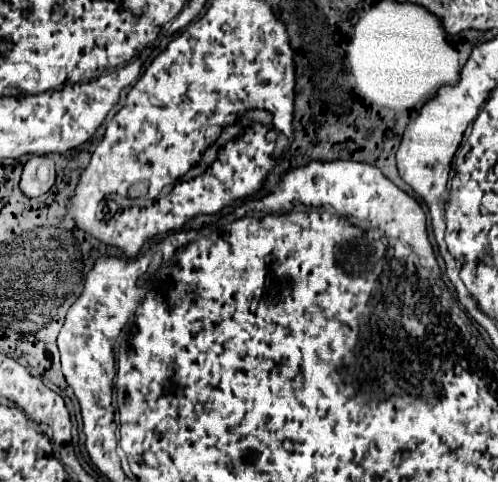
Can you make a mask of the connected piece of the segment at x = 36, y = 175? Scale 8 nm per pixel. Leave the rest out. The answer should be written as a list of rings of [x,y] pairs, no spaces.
[[[32,157],[26,161],[22,179],[20,179],[20,191],[26,197],[38,197],[44,195],[56,179],[54,161],[50,157]]]

